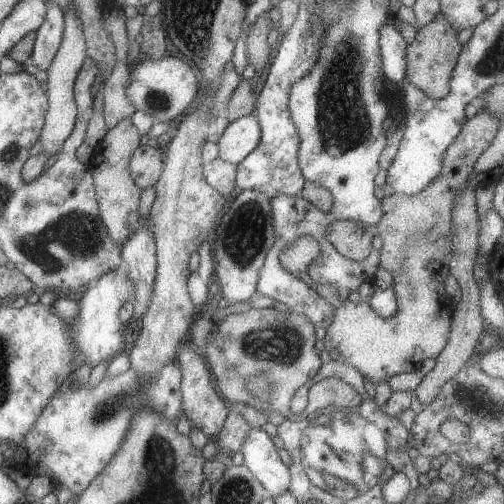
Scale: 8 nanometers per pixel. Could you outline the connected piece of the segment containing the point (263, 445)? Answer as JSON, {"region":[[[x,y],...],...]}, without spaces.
{"region":[[[253,427],[240,450],[242,464],[259,480],[266,495],[281,496],[289,491],[289,470],[281,462],[271,438],[260,427]]]}

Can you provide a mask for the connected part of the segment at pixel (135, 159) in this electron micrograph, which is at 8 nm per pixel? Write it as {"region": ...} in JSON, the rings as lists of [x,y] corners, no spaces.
{"region":[[[139,145],[131,152],[128,169],[139,190],[145,190],[157,182],[163,170],[162,150],[160,146]]]}

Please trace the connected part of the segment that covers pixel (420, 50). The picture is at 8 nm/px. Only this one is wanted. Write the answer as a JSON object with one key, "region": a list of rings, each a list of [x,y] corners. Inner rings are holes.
{"region":[[[437,12],[429,24],[416,29],[414,40],[405,48],[404,80],[431,99],[442,99],[447,95],[450,91],[448,82],[462,47],[457,34],[458,31],[449,26],[441,12]]]}

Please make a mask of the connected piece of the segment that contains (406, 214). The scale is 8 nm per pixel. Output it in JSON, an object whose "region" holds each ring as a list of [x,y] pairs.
{"region":[[[480,107],[472,118],[464,122],[459,134],[445,148],[437,176],[423,190],[411,196],[392,192],[380,200],[382,213],[376,226],[376,232],[382,240],[380,265],[392,276],[397,310],[391,318],[381,318],[363,300],[359,303],[338,301],[337,306],[334,306],[332,321],[326,326],[322,338],[324,350],[329,352],[333,361],[356,368],[364,378],[377,385],[380,381],[387,382],[394,374],[419,368],[423,360],[434,359],[445,348],[454,305],[443,285],[443,279],[449,274],[447,268],[451,260],[451,208],[457,194],[471,181],[473,165],[479,155],[489,148],[497,128],[499,119]]]}

